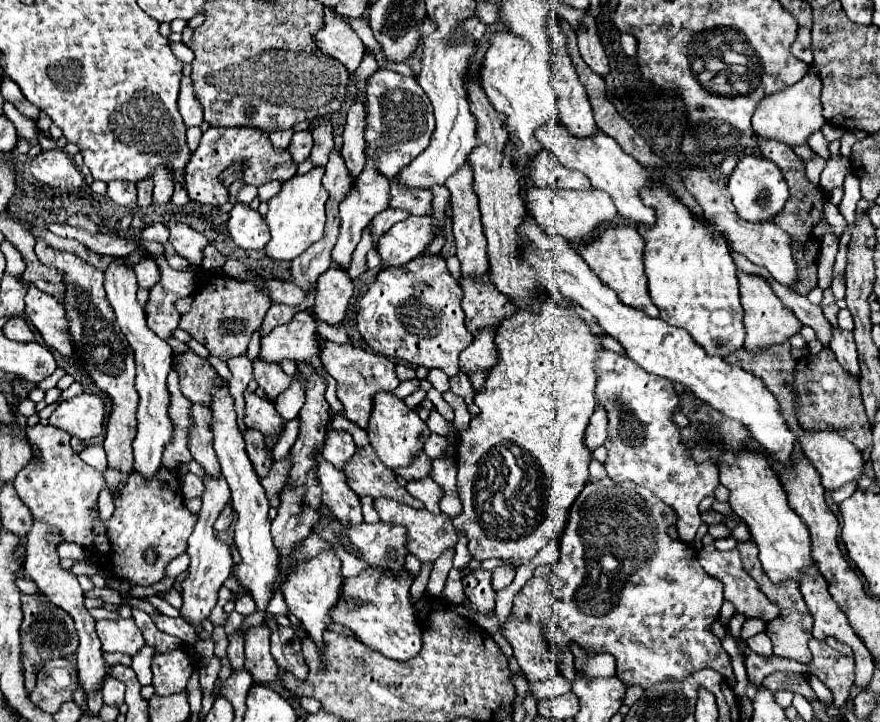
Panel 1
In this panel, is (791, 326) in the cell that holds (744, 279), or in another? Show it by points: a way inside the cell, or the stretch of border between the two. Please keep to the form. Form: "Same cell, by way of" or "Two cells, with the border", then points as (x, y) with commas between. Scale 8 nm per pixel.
Same cell, by way of (771, 302)

